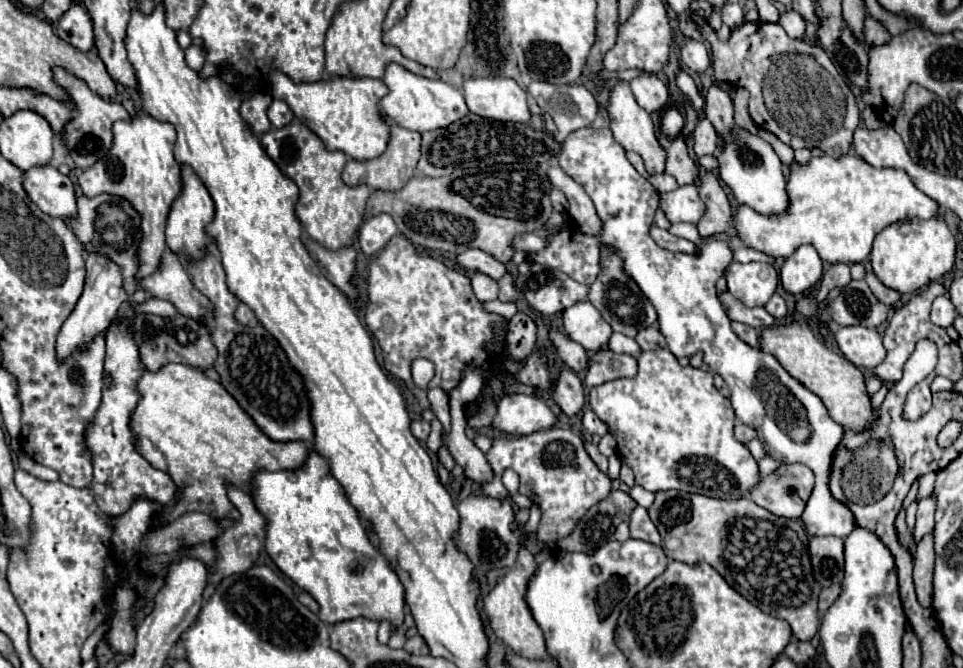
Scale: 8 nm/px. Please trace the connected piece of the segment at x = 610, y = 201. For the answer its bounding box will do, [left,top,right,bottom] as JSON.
[528,128,856,538]

